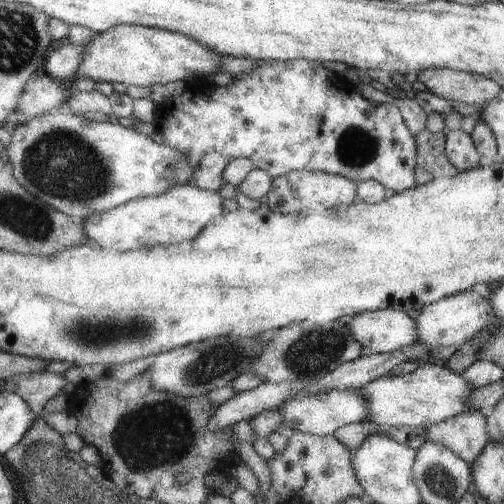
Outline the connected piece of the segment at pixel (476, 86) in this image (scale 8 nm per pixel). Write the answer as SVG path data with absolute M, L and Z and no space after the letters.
M438 67L420 71L418 81L426 86L427 91L440 98L466 104L487 104L488 100L502 92L500 86L486 76L451 68Z

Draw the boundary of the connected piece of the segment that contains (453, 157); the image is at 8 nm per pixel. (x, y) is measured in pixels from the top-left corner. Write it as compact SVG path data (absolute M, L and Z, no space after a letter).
M452 130L446 137L446 154L459 171L469 171L481 166L481 154L474 146L471 134Z

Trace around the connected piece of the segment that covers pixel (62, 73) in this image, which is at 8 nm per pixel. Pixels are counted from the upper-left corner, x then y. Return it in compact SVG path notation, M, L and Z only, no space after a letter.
M88 41L83 45L70 43L68 46L52 51L46 60L43 73L54 80L74 81L76 70L86 54L86 46L88 46Z

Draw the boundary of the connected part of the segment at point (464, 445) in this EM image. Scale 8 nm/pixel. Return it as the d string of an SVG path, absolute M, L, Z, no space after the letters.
M470 409L430 425L424 438L427 442L442 444L472 464L490 440L486 425L487 415L481 410Z

